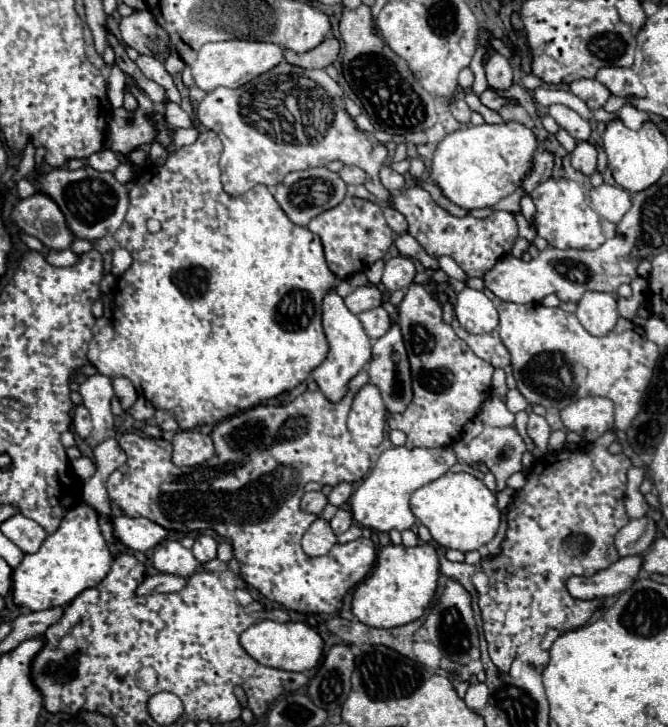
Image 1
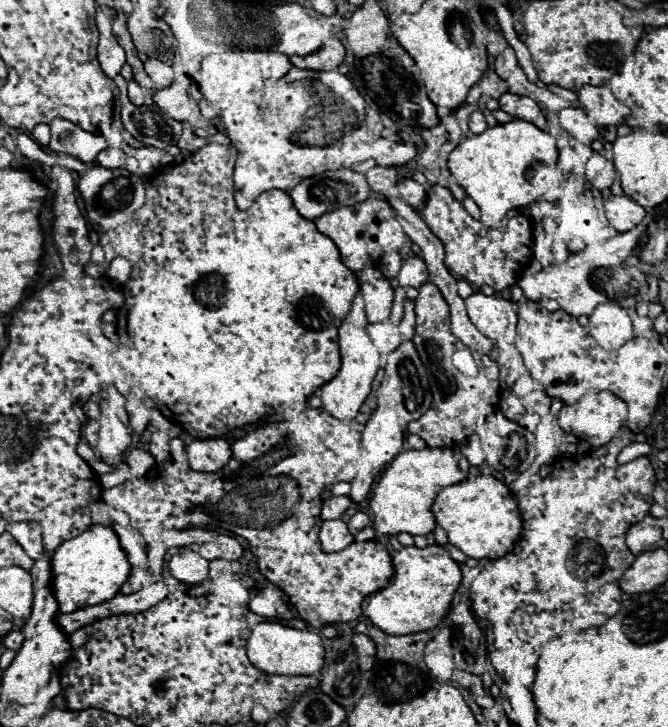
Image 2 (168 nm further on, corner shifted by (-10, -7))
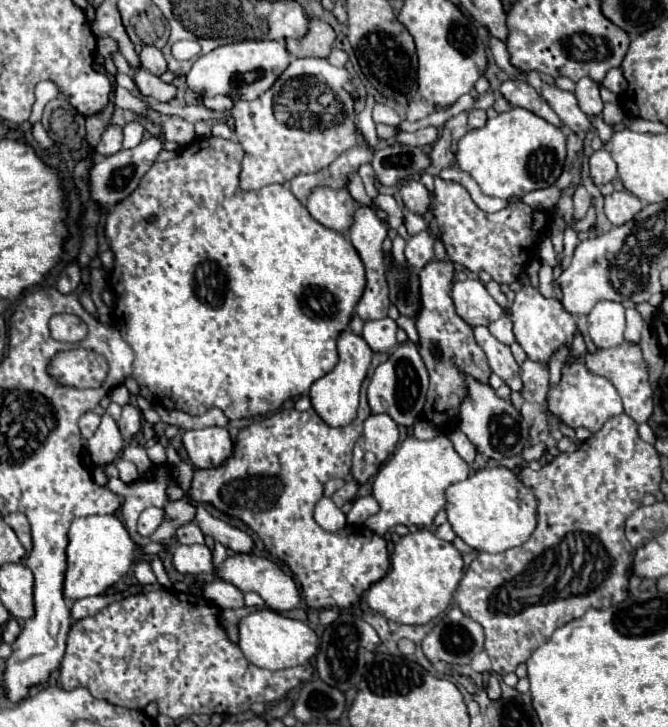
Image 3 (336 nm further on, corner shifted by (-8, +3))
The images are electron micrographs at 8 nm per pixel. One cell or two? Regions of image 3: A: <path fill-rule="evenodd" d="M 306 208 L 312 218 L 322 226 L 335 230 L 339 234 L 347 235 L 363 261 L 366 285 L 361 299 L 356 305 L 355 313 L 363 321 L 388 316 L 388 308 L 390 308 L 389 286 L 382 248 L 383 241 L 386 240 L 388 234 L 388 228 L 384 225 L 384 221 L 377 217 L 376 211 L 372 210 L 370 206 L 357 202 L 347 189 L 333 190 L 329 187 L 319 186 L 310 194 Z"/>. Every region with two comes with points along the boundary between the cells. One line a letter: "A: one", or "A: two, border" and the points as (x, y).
A: two, border (361, 204), (354, 212), (352, 224), (346, 231), (347, 234)

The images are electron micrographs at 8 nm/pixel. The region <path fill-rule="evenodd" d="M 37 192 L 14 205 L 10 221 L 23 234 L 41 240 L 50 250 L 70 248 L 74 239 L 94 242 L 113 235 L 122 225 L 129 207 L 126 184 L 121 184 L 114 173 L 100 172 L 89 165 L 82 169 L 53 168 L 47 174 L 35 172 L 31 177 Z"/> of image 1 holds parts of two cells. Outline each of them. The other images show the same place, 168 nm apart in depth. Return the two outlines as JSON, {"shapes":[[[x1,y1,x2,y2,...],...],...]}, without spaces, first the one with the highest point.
{"shapes":[[[86,165,77,170,53,168,45,175,35,172,31,180,36,184,37,192,48,194,56,202,74,239,94,242,111,238,127,214,130,203,128,189,126,184,115,179,114,173,100,172]],[[35,192,33,196,22,199,17,205,14,205,10,219,23,234,37,237,37,240,41,240,42,245,47,246,50,250,70,248,74,240,74,236,69,231,68,226,66,226,64,213,59,210,56,202,48,194]]]}

